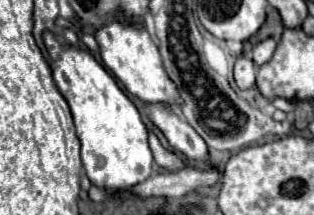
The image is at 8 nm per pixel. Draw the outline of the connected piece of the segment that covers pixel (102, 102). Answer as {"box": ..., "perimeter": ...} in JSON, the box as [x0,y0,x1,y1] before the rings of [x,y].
{"box":[44,32,154,190],"perimeter":[[[44,32],[44,42],[50,54],[54,82],[72,110],[76,134],[82,144],[82,166],[90,182],[108,190],[128,190],[144,182],[152,174],[154,158],[148,148],[148,130],[136,106],[88,50],[70,44],[62,46],[52,32]]]}

